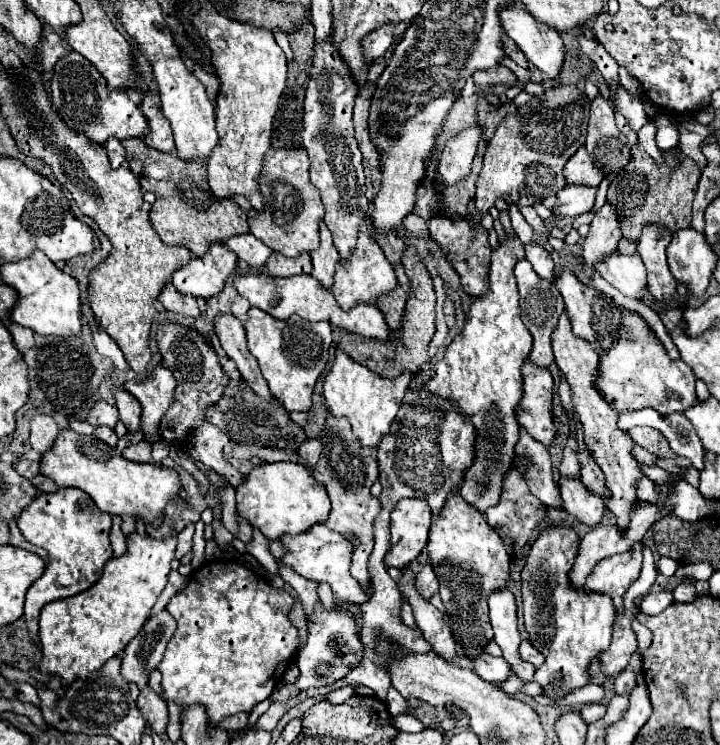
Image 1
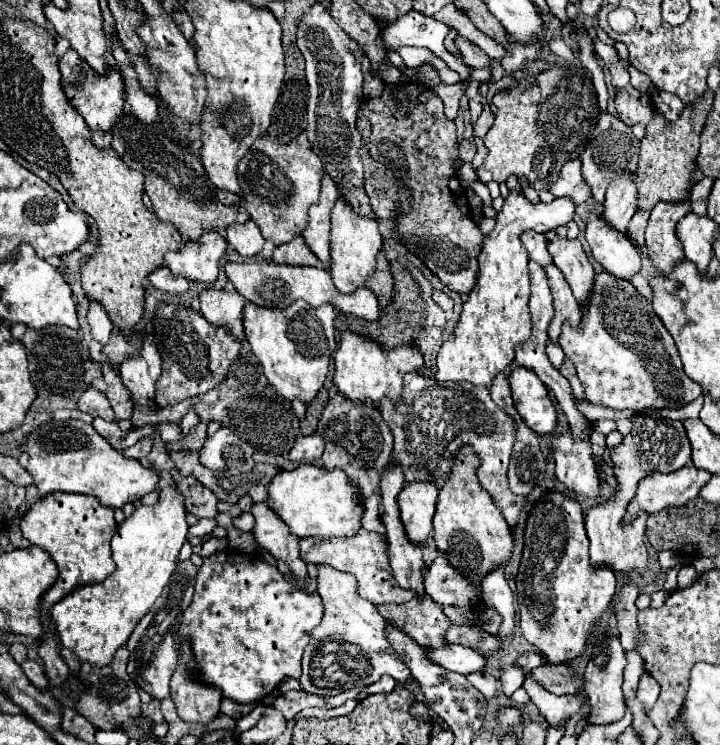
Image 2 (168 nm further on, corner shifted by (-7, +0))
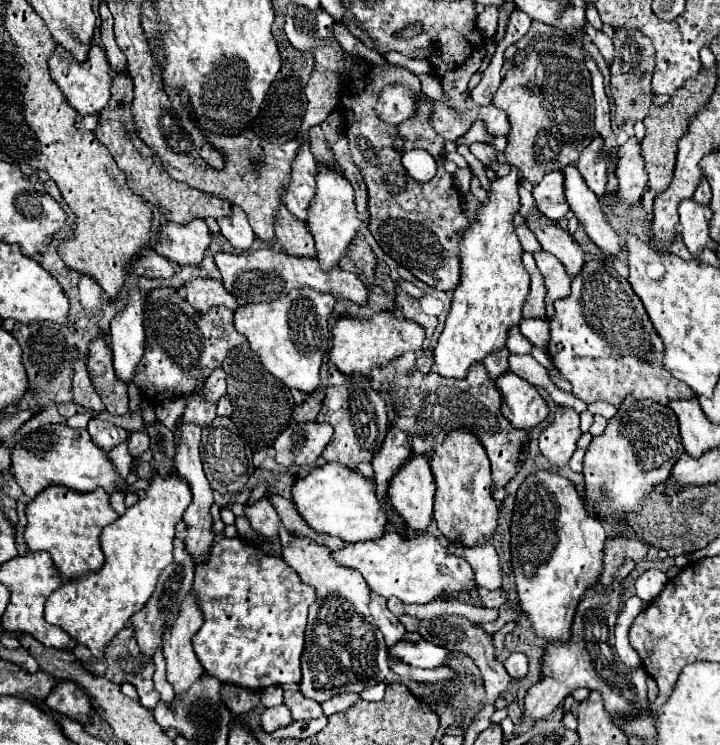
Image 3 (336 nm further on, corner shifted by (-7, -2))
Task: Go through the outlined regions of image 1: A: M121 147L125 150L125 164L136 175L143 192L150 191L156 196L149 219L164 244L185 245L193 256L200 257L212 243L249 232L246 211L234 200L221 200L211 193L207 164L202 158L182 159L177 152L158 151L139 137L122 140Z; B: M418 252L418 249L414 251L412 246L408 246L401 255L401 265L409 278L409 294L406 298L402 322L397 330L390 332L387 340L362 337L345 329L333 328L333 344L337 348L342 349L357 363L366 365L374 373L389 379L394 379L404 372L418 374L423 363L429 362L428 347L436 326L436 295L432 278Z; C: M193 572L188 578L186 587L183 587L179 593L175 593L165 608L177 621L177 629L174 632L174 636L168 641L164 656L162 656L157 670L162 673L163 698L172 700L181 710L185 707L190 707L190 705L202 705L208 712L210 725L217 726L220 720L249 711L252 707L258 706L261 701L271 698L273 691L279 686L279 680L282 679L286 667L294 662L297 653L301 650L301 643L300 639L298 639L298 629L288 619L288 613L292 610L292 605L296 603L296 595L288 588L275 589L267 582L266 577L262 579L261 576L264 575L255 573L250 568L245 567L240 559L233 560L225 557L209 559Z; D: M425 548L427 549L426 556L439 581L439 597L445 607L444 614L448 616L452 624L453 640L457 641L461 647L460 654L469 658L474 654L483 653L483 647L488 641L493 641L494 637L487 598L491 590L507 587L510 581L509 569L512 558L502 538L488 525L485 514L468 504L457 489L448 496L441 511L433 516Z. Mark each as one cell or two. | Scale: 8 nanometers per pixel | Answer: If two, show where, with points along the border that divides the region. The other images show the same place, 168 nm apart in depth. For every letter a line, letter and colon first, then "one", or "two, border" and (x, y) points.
A: one
B: one
C: one
D: one

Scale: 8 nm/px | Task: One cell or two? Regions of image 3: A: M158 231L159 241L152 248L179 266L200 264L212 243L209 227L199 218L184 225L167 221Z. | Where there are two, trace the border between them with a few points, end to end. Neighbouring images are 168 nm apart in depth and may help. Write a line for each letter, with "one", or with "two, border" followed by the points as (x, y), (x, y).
A: one

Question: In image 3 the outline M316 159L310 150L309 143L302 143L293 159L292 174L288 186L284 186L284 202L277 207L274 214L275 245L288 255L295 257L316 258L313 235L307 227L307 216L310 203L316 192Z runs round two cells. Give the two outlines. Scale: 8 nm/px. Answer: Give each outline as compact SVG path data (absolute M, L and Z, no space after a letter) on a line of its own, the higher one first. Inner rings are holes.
M302 143L293 159L288 186L284 186L285 207L294 218L307 222L308 209L316 192L316 159L309 143Z
M282 203L274 214L275 245L288 255L316 258L313 235L306 222L294 218L294 215Z

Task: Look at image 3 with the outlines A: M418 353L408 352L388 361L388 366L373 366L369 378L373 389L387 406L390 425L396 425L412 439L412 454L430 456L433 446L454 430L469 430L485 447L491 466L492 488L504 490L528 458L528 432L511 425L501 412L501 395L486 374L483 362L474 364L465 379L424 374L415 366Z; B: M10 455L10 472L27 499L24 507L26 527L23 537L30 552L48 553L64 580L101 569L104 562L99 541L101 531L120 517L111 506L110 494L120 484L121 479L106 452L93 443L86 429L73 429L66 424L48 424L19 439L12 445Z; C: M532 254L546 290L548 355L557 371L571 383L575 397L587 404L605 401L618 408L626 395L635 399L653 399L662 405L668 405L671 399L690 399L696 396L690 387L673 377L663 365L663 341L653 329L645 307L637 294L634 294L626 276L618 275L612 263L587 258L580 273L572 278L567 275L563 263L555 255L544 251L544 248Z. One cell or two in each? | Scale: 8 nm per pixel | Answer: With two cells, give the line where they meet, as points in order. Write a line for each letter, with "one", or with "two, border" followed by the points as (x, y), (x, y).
A: one
B: two, border (109, 494), (101, 487), (90, 491), (79, 491), (54, 483), (48, 485), (27, 501)
C: two, border (572, 278), (569, 285), (569, 294), (558, 298), (554, 302), (553, 314), (547, 317)

